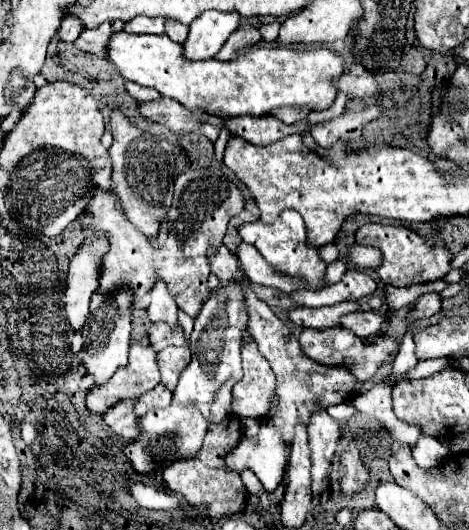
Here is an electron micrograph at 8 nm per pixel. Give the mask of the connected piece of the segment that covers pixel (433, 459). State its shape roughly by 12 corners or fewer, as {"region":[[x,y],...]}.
{"region":[[422,435],[412,447],[424,469],[437,467],[450,451],[434,437]]}

